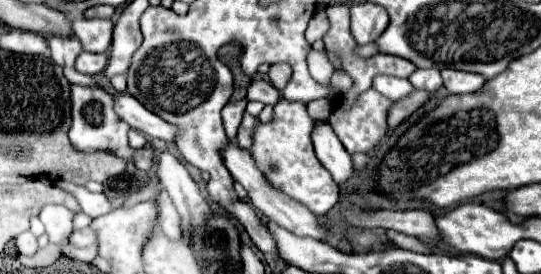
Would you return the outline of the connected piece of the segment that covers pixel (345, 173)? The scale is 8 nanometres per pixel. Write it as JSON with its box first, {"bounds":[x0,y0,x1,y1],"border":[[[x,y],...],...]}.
{"bounds":[312,123,352,185],"border":[[[318,123],[314,127],[312,143],[318,161],[332,173],[334,181],[338,185],[344,183],[352,175],[352,161],[346,149],[342,149],[342,143],[338,141],[334,129],[330,129],[330,123]]]}

